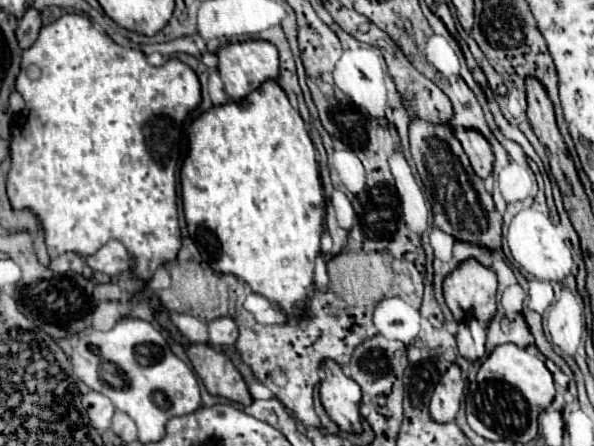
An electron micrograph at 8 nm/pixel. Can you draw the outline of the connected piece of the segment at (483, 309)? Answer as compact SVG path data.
M477 259L459 263L457 271L451 271L443 283L445 301L457 321L473 315L489 323L495 313L495 291L497 275L493 275L489 267L481 267Z

